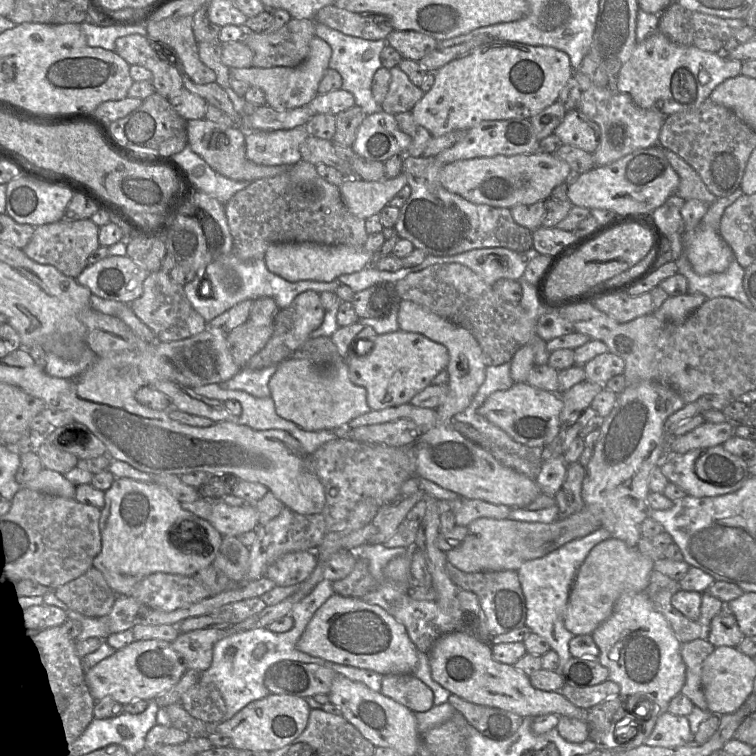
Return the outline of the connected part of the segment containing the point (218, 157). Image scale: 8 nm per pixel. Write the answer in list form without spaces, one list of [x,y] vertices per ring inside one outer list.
[[[206,118],[187,120],[188,145],[216,172],[236,180],[253,182],[262,178],[280,175],[292,165],[266,166],[252,162],[246,157],[246,131],[240,126],[228,127]]]

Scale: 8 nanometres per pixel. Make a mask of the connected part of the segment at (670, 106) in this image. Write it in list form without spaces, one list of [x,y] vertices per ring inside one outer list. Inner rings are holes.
[[[655,31],[643,41],[637,42],[619,69],[616,91],[629,95],[640,108],[656,110],[668,116],[698,107],[719,84],[741,75],[741,66],[740,60],[676,44]]]

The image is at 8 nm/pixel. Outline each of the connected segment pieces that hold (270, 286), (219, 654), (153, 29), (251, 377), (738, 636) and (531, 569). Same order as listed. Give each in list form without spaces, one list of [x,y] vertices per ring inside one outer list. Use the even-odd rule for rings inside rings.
[[[231,253],[209,263],[205,268],[197,270],[195,278],[183,287],[193,308],[209,323],[216,316],[244,300],[271,297],[282,310],[287,308],[294,298],[304,291],[313,290],[319,294],[324,291],[336,293],[340,284],[338,278],[331,282],[313,280],[290,282],[270,272],[264,259],[243,261]]]
[[[323,579],[315,586],[310,594],[293,606],[290,616],[294,620],[294,626],[291,630],[276,633],[270,631],[267,627],[256,628],[233,633],[219,640],[214,645],[211,665],[208,669],[201,672],[199,679],[205,682],[212,682],[221,692],[226,705],[226,713],[222,721],[232,718],[250,702],[262,699],[271,694],[264,685],[265,674],[272,665],[283,660],[325,666],[353,681],[365,684],[376,692],[381,692],[383,675],[380,673],[330,662],[319,657],[311,656],[296,648],[297,642],[305,632],[314,614],[324,604],[324,601],[321,600],[324,595],[327,595],[325,588],[323,588],[326,583],[327,579]]]
[[[193,16],[166,18],[146,23],[147,38],[170,46],[180,58],[186,74],[197,84],[216,81],[216,73],[199,57],[198,42],[193,33]]]
[[[278,365],[268,366],[260,370],[252,370],[244,366],[231,379],[219,383],[225,390],[241,390],[258,398],[270,396],[269,381]]]
[[[726,607],[713,618],[706,639],[715,647],[737,648],[745,636],[733,613]]]
[[[600,528],[584,537],[572,540],[547,555],[524,562],[517,571],[526,599],[526,626],[532,632],[545,638],[551,649],[559,655],[560,674],[564,665],[572,657],[569,642],[575,636],[564,624],[565,609],[577,571],[589,552],[598,543],[611,538],[611,534]]]

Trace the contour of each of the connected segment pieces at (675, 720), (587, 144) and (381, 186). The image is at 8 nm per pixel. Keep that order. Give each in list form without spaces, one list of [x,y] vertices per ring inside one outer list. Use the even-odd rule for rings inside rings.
[[[665,712],[657,718],[653,732],[646,740],[645,745],[675,748],[690,743],[693,739],[694,734],[690,730],[686,716]]]
[[[579,109],[566,112],[562,122],[553,132],[562,142],[592,154],[599,144],[598,125]]]
[[[403,174],[379,181],[347,177],[340,187],[340,192],[349,211],[366,220],[372,215],[380,213],[405,185],[407,185],[407,179]]]

